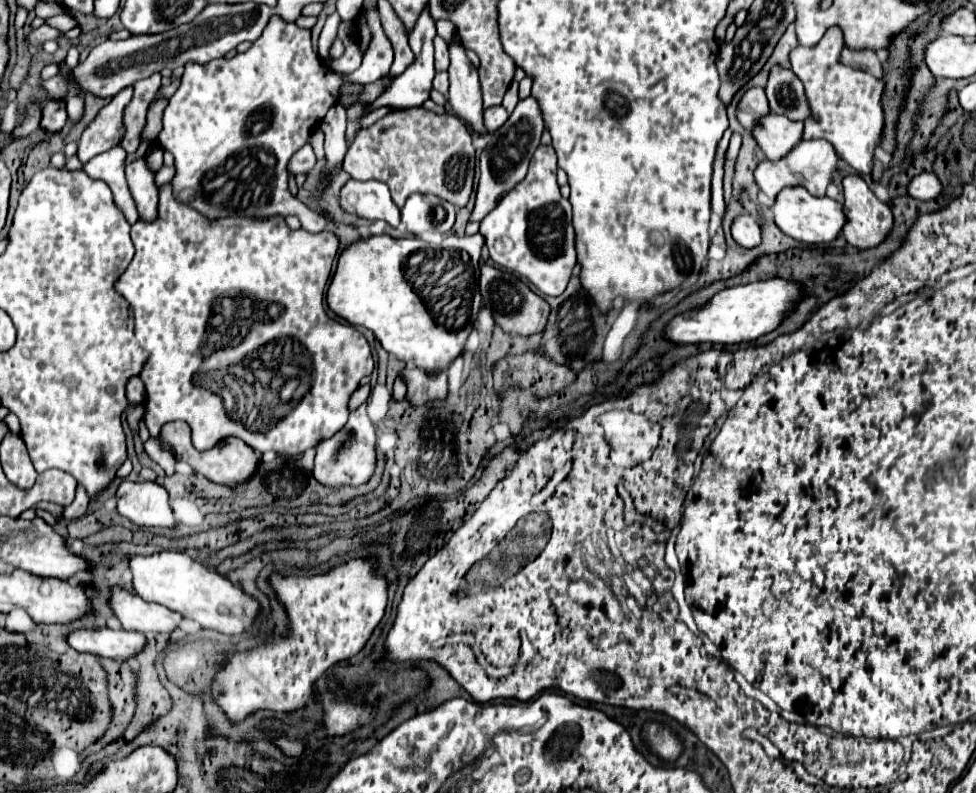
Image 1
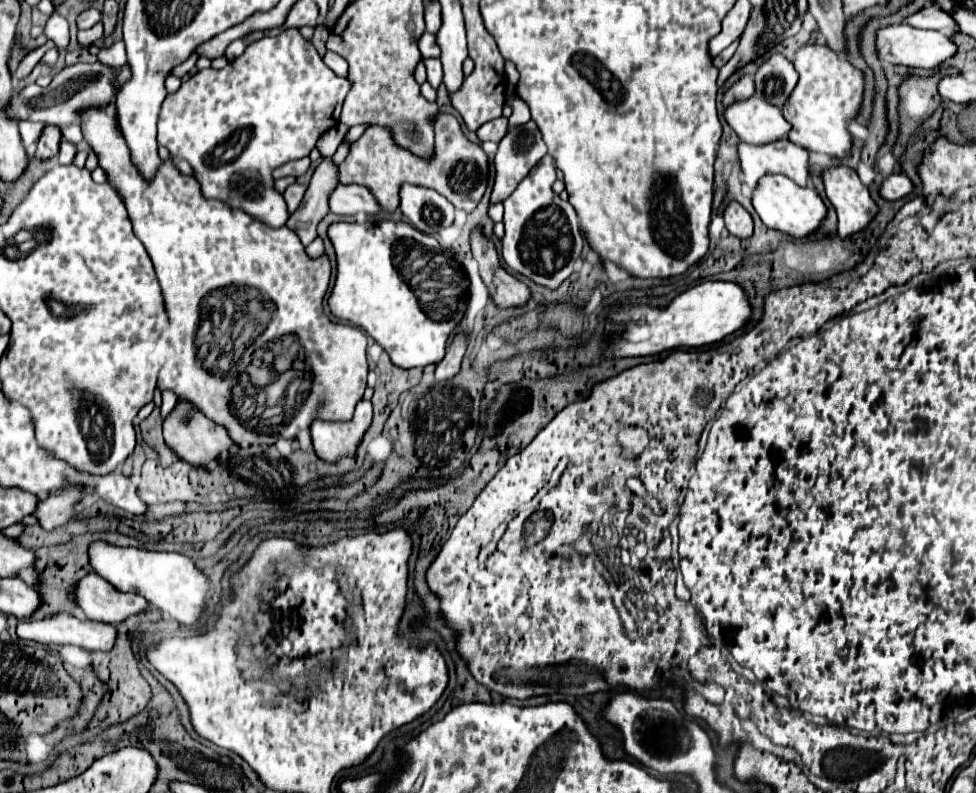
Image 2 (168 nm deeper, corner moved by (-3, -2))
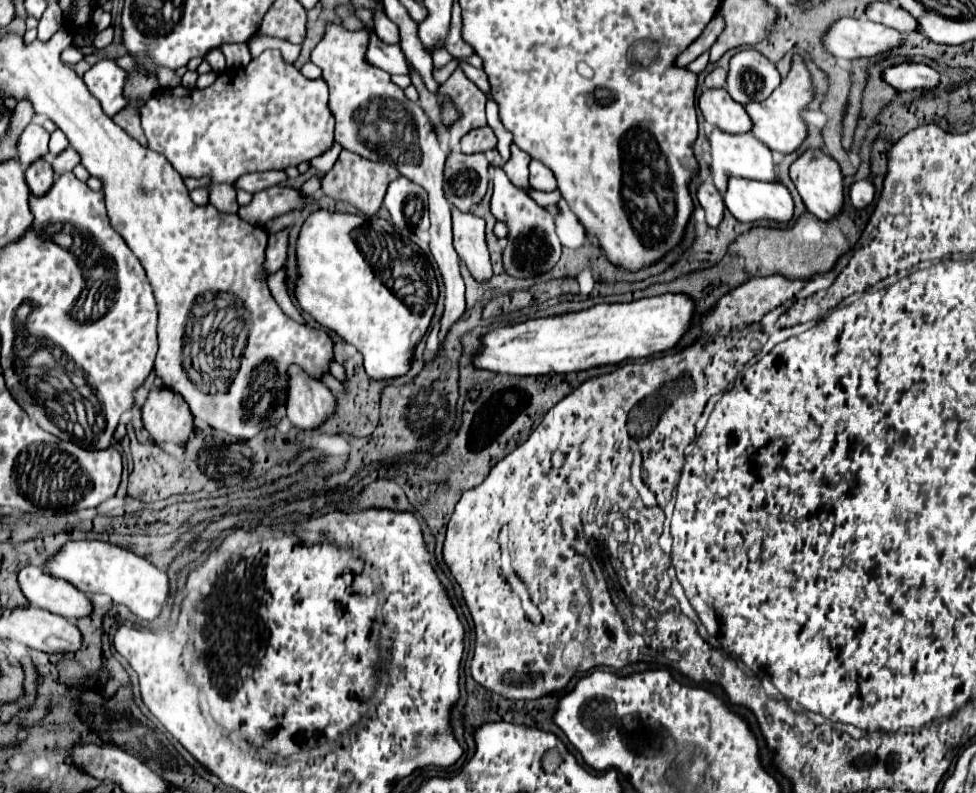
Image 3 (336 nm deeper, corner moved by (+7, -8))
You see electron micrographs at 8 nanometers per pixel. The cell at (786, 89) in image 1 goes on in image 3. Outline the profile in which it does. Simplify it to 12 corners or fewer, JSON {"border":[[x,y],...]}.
{"border":[[755,49],[729,63],[725,89],[741,105],[779,85],[777,67]]}

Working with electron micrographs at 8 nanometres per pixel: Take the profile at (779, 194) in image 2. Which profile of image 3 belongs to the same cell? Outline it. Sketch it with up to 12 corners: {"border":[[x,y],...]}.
{"border":[[729,179],[725,207],[743,223],[789,223],[785,185]]}

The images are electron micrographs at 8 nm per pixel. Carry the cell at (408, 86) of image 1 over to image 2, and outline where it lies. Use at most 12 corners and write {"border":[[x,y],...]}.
{"border":[[335,127],[317,141],[321,157],[331,157],[347,127]]}

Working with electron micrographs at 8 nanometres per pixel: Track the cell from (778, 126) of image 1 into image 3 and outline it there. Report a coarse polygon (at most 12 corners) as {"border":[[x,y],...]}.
{"border":[[705,89],[699,109],[721,131],[753,129],[745,107],[725,89]]}

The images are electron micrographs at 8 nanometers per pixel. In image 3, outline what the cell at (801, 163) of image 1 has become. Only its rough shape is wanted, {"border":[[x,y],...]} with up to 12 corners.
{"border":[[713,129],[719,193],[731,177],[777,181],[773,153],[755,135]]}

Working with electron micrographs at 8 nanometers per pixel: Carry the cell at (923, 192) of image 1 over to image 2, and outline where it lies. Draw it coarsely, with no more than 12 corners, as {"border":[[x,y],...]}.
{"border":[[893,173],[879,185],[879,195],[897,201],[911,193],[911,181]]}

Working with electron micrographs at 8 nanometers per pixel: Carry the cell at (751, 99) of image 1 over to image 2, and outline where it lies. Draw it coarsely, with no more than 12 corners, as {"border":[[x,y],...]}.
{"border":[[743,75],[723,91],[723,105],[747,99],[753,93],[753,77]]}

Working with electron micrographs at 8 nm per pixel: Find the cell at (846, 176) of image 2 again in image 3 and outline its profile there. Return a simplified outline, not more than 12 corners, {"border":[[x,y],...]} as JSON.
{"border":[[821,149],[791,165],[791,179],[821,221],[843,213],[839,163]]}

